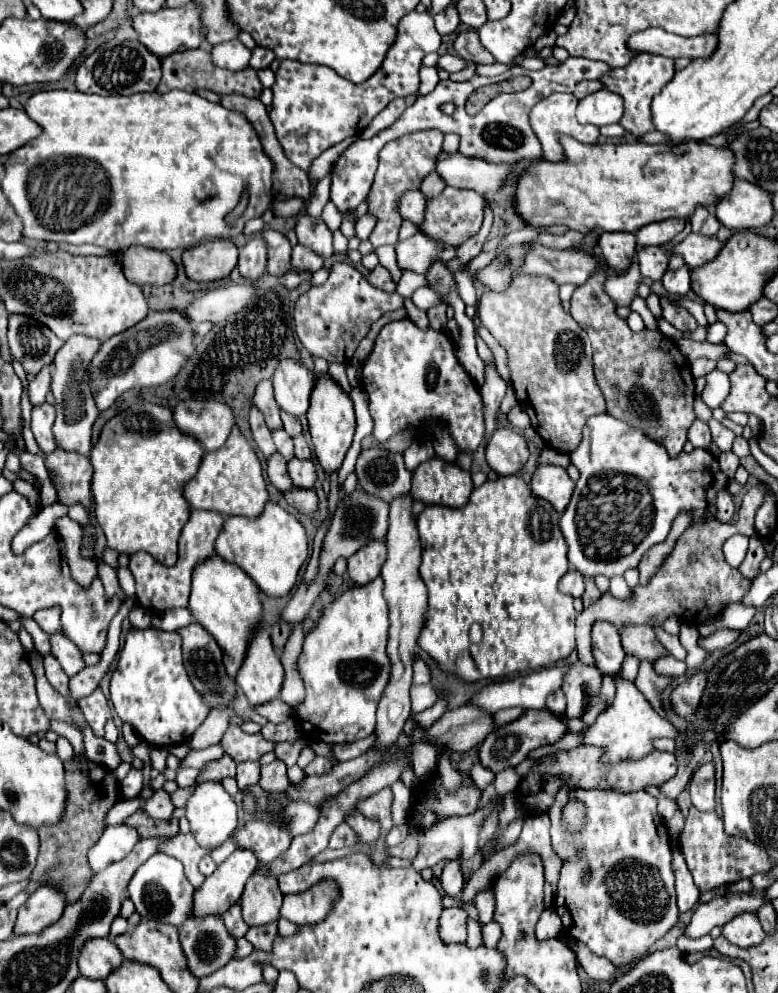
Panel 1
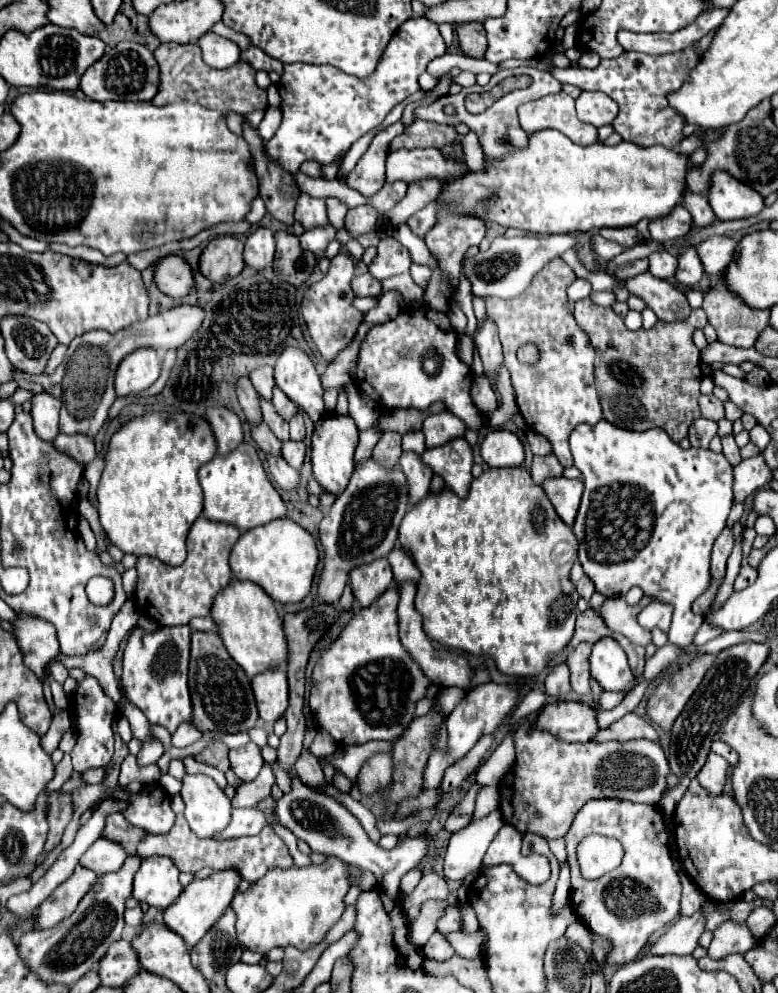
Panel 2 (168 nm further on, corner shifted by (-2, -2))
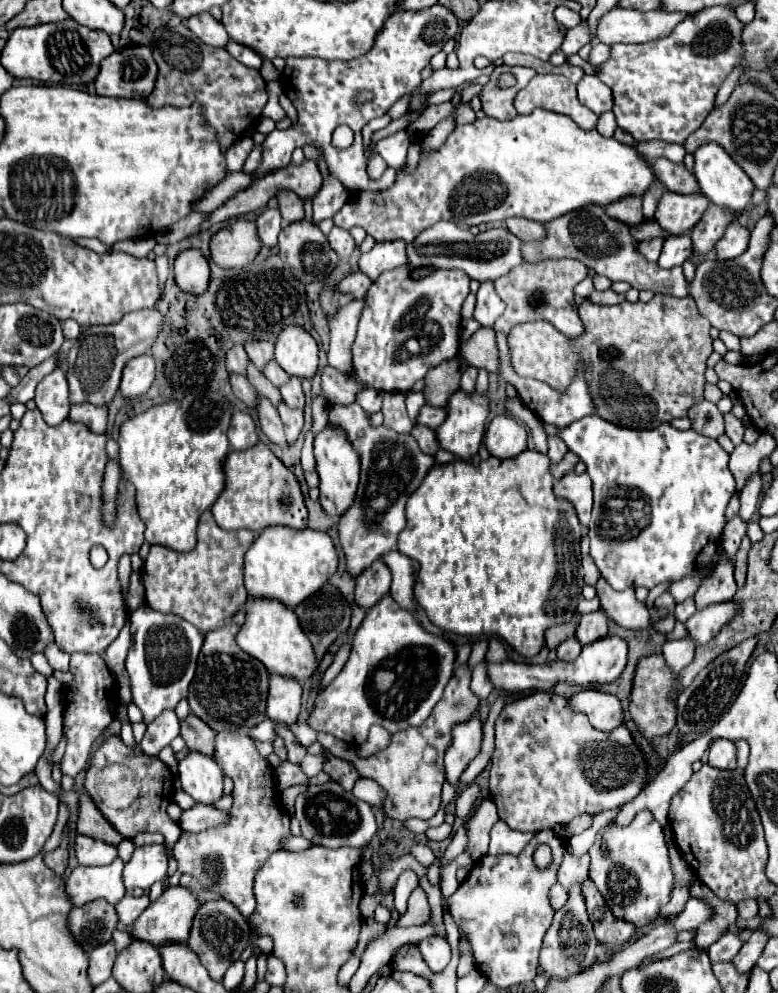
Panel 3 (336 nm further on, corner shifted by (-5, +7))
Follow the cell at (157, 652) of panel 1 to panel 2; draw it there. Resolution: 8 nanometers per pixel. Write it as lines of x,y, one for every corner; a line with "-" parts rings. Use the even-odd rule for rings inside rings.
187,625
181,627
159,627
155,631
143,631
135,627
129,635
125,657
123,657
123,687
131,703
135,703
149,723
163,725
169,733
173,733
179,723
191,721
193,707
187,687
187,671
189,671
189,649
191,647
191,629

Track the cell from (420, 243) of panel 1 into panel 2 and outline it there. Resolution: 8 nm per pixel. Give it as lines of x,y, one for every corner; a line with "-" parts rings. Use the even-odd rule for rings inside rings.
393,237
381,239
379,245
377,245
377,255
367,267
369,267
369,273
375,279
383,281
383,279
387,279
391,275
409,273
411,255
397,239
393,239

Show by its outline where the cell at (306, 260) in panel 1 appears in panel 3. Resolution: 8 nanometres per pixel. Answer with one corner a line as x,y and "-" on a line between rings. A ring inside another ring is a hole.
328,176
320,188
320,192
314,196
314,224
320,224
326,218
332,218
348,200
348,190
336,180
334,176

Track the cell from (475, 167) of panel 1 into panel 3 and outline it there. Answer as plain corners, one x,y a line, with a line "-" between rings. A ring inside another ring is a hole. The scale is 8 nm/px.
400,130
380,142
376,142
376,152
386,160
386,164
394,170
400,170
406,160
408,160
408,146
410,146
410,138
406,134
406,130

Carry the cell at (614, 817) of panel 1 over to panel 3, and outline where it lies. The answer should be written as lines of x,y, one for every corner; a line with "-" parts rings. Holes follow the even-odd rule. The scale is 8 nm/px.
640,810
628,826
618,826
616,822
606,824
598,832
596,842
588,854
592,858
590,880
596,884
610,912
618,920
628,920
636,928
644,928
660,916
662,906
670,902
674,872
670,866
662,826
654,820
650,810
-
600,842
606,842
610,850
608,858
600,854

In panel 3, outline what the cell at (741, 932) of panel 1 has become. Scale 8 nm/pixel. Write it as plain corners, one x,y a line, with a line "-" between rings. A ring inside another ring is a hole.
726,932
718,942
708,948
710,962
730,962
742,948
742,938
736,932

